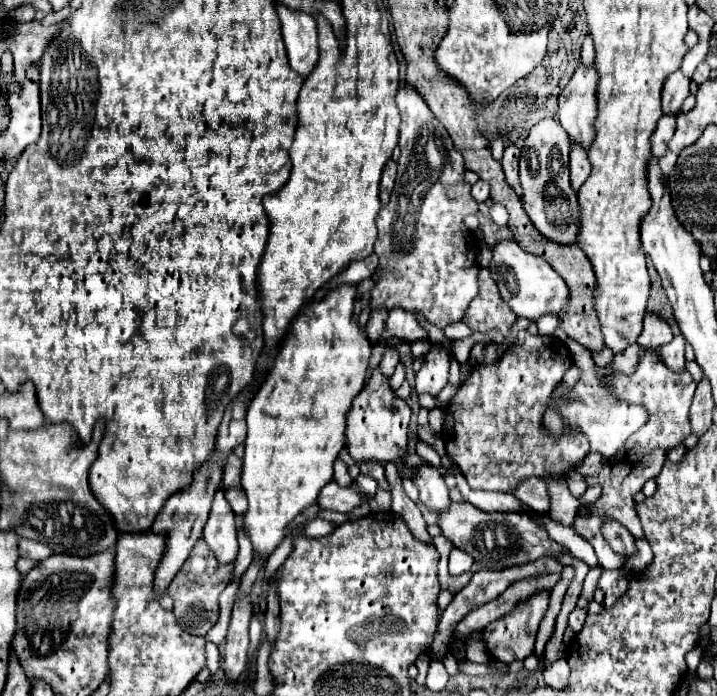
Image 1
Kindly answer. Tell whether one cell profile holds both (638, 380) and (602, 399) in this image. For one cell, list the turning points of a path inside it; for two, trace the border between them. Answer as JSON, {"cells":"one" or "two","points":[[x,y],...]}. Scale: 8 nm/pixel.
{"cells":"two","points":[[605,376],[603,385],[611,387],[613,397],[620,402],[644,406],[648,411],[648,420]]}

